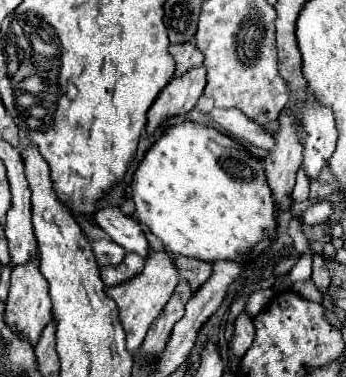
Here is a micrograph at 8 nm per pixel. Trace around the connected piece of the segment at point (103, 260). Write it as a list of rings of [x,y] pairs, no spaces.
[[[95,240],[93,242],[93,254],[97,258],[99,268],[103,266],[119,266],[119,262],[125,256],[125,250],[109,240]]]

